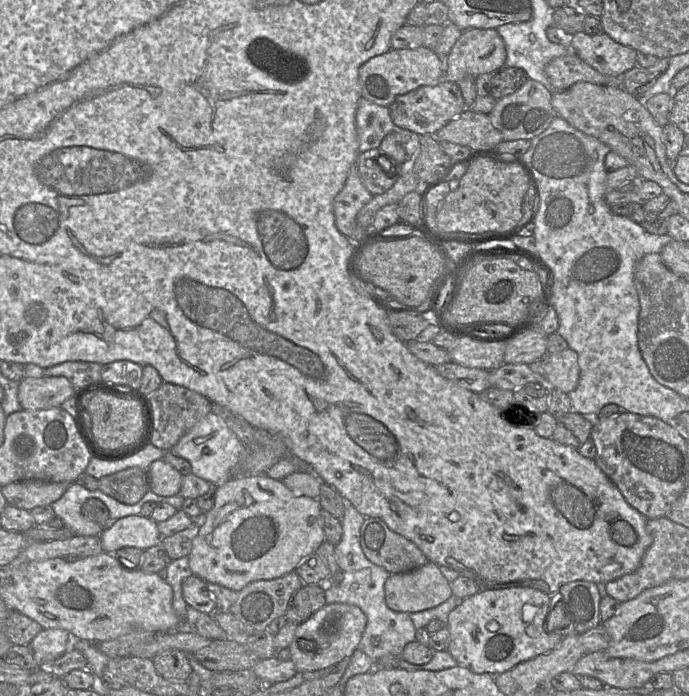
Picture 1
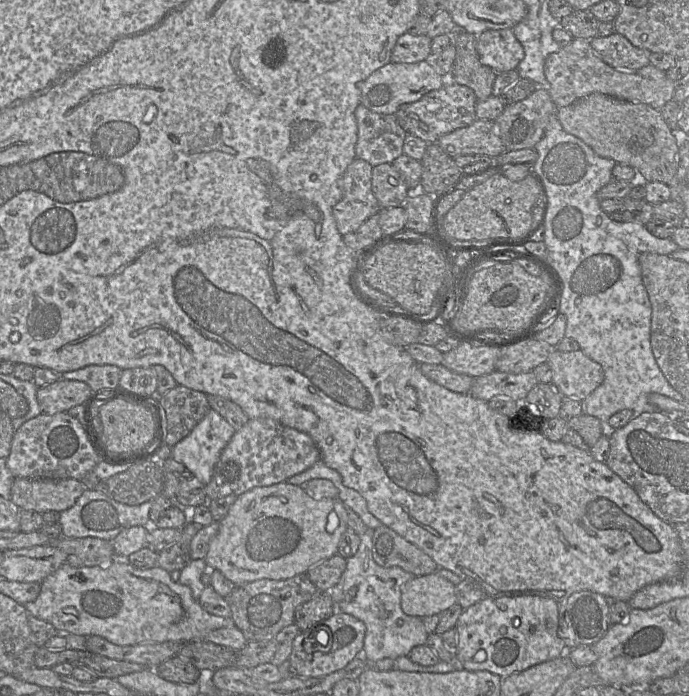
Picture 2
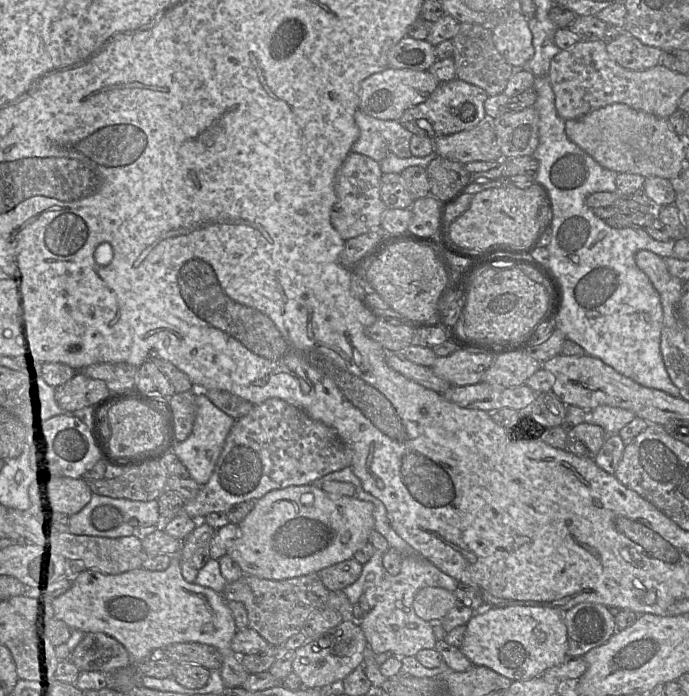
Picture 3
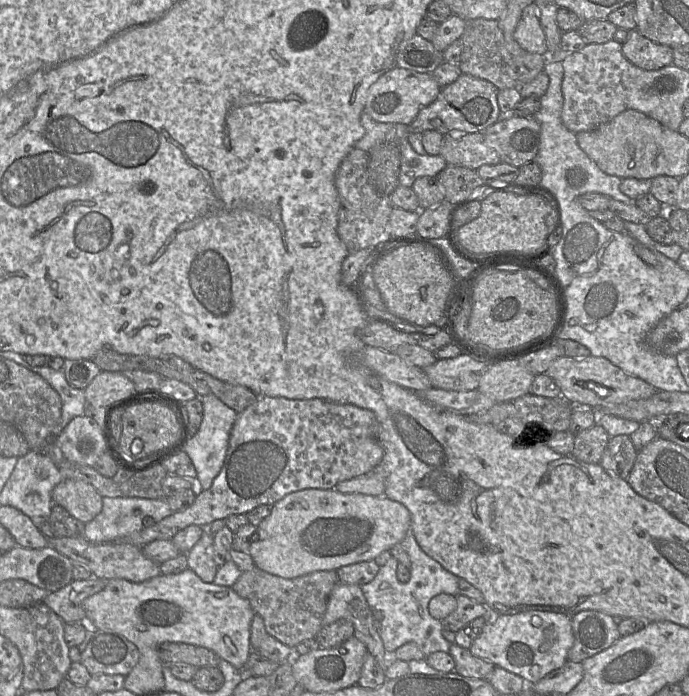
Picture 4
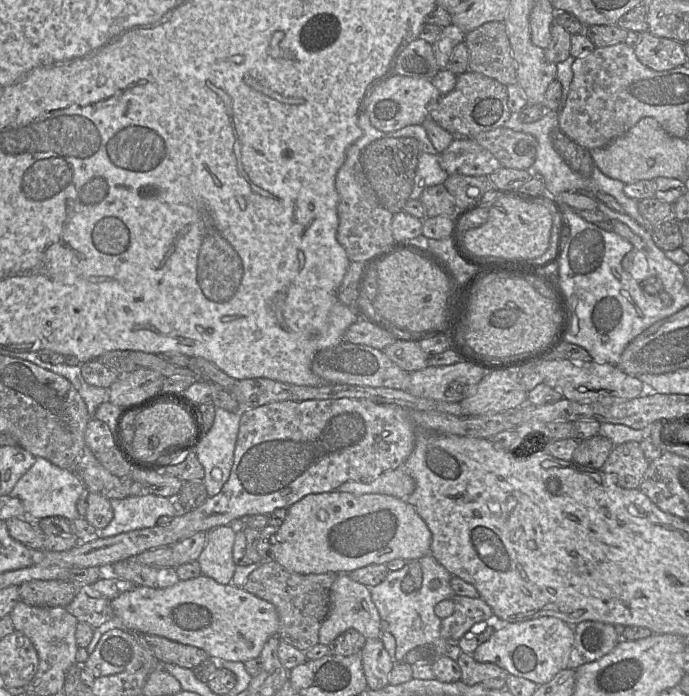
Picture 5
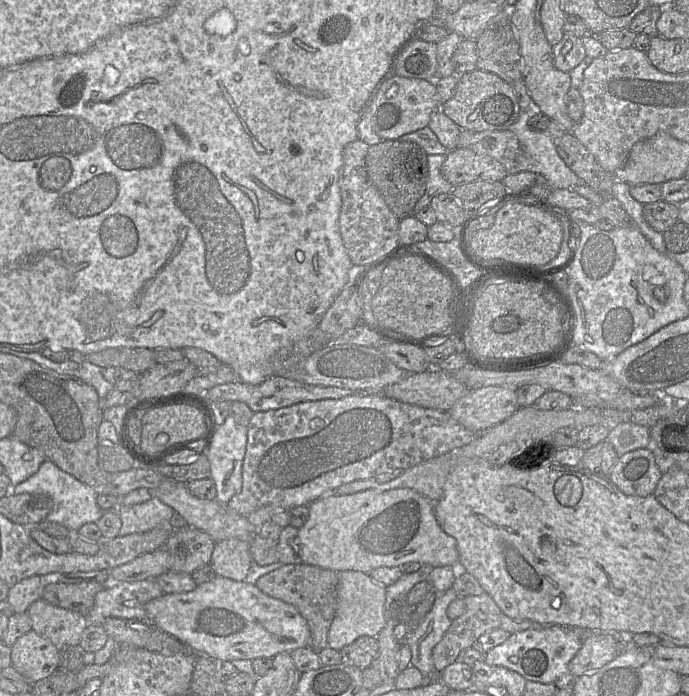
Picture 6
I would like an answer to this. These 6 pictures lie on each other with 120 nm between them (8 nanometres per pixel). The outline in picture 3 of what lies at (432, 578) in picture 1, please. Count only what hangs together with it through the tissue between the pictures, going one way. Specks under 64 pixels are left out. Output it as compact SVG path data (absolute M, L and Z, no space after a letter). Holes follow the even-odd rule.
M424 587L416 593L413 609L418 617L429 622L444 618L456 603L453 592L439 587Z

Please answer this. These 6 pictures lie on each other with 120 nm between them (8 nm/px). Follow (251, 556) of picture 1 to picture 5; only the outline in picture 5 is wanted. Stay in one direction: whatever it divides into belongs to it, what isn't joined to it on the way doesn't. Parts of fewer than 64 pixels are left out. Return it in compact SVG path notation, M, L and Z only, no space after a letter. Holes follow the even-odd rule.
M348 492L309 494L287 509L287 515L271 536L270 558L299 574L350 573L371 564L394 559L419 560L430 554L431 531L415 507L403 499L385 494L355 495Z

